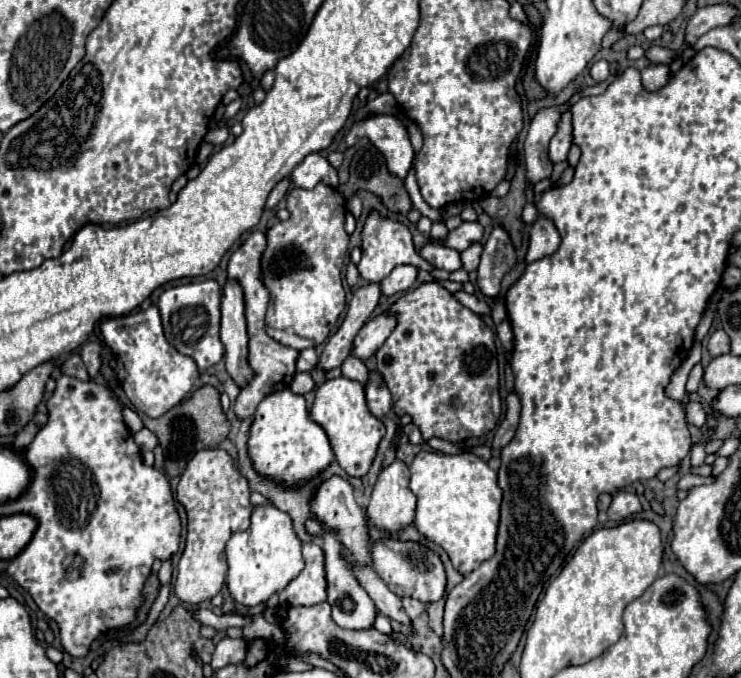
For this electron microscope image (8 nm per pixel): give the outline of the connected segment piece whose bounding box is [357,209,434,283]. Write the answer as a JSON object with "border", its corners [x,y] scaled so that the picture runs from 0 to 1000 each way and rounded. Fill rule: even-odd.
{"border":[[[501,311],[493,323],[490,341],[487,341],[487,385],[484,385],[484,403],[493,414],[501,417],[511,417],[517,414],[536,391],[563,391],[565,397],[580,401],[586,392],[579,386],[568,382],[557,364],[557,353],[555,353],[555,341],[552,335],[547,335],[541,326],[530,326],[525,320],[517,320],[511,311]]]}

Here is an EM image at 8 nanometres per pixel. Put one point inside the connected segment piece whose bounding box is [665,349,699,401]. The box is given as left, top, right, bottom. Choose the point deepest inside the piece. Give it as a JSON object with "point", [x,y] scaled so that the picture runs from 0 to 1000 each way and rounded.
{"point":[912,574]}

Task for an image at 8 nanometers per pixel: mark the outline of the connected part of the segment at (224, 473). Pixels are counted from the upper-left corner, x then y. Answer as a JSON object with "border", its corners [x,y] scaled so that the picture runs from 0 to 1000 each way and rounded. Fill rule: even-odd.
{"border":[[[271,662],[252,683],[239,715],[239,739],[252,757],[252,798],[239,833],[236,857],[236,875],[247,889],[266,892],[298,872],[309,839],[304,804],[314,786],[336,777],[336,763],[341,757],[336,733],[336,709],[323,698],[304,662]]]}

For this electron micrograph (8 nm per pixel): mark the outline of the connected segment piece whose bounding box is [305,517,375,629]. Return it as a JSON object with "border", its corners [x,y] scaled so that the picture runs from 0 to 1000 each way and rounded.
{"border":[[[417,763],[412,768],[412,783],[420,792],[428,792],[433,798],[436,816],[439,816],[439,851],[441,851],[441,889],[449,895],[449,913],[457,925],[466,928],[495,928],[503,922],[506,913],[506,892],[503,886],[498,886],[498,878],[493,875],[493,869],[487,869],[487,863],[482,863],[482,851],[476,851],[476,845],[471,845],[471,827],[466,827],[466,816],[460,816],[463,804],[460,798],[447,786],[439,783],[436,774]]]}

